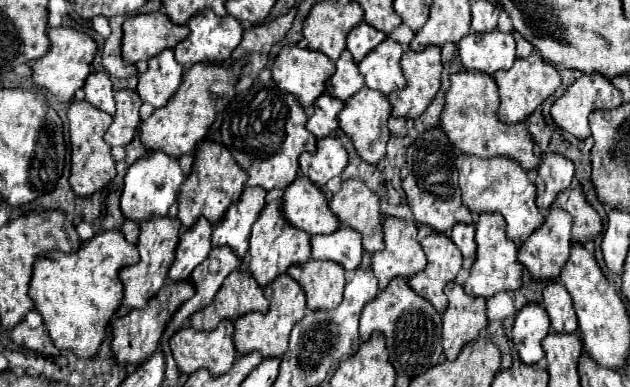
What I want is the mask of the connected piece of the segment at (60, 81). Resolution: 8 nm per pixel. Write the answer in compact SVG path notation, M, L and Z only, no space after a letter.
M64 27L48 29L48 37L52 39L48 53L32 63L32 81L40 89L52 93L58 101L72 101L74 91L80 89L90 75L90 63L96 55L96 41L86 33Z

